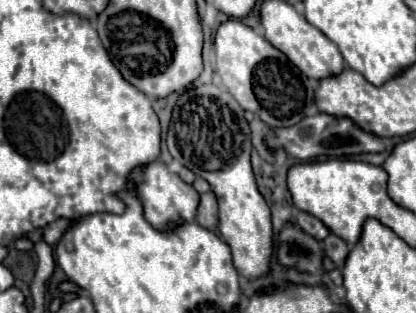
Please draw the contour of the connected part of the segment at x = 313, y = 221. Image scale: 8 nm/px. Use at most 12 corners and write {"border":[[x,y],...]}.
{"border":[[296,213],[296,225],[316,239],[324,239],[328,227],[310,213]]}

